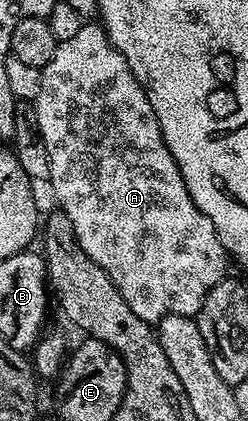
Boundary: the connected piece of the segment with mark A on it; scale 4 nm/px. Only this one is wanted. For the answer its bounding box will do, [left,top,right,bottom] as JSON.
[36,24,230,324]

